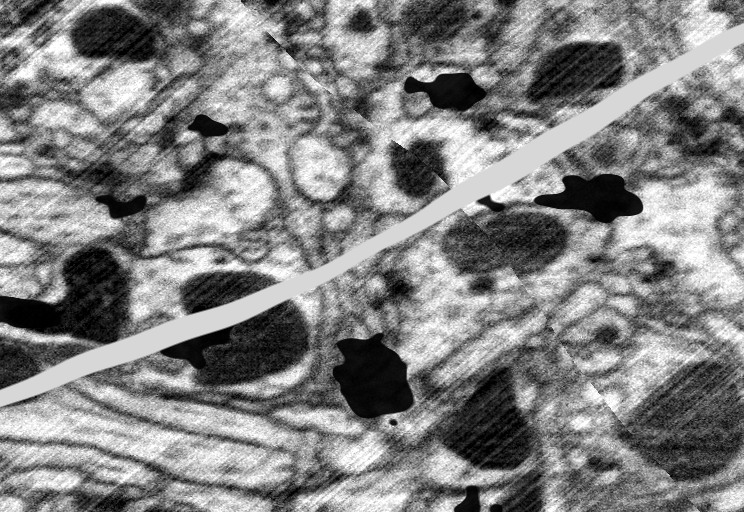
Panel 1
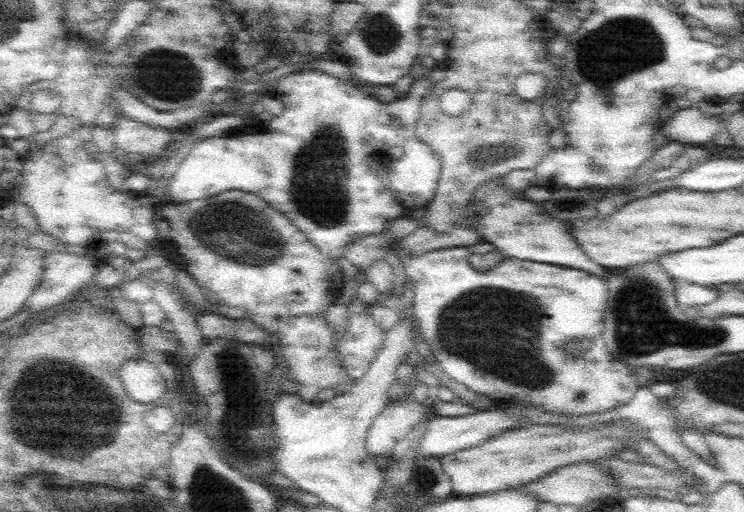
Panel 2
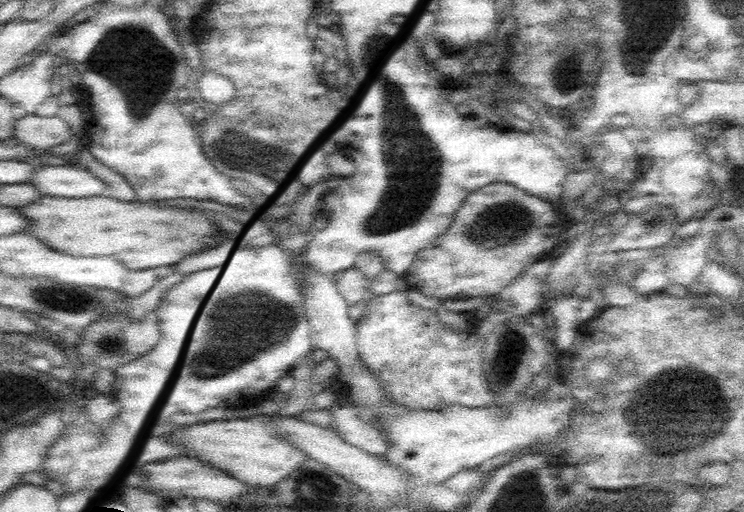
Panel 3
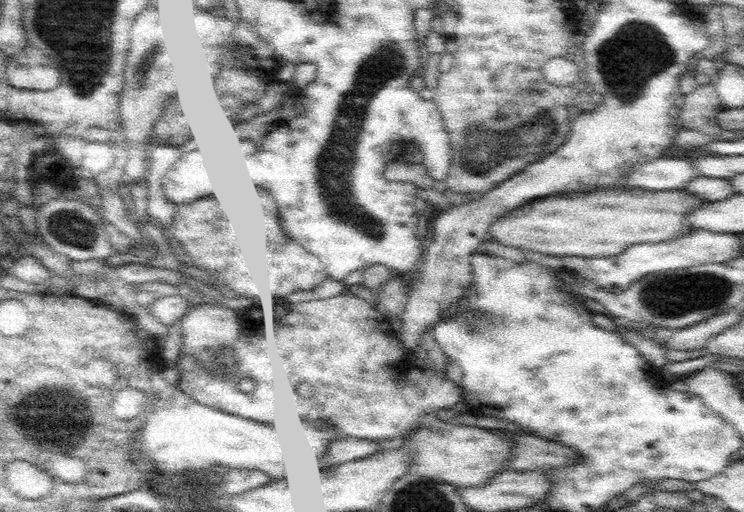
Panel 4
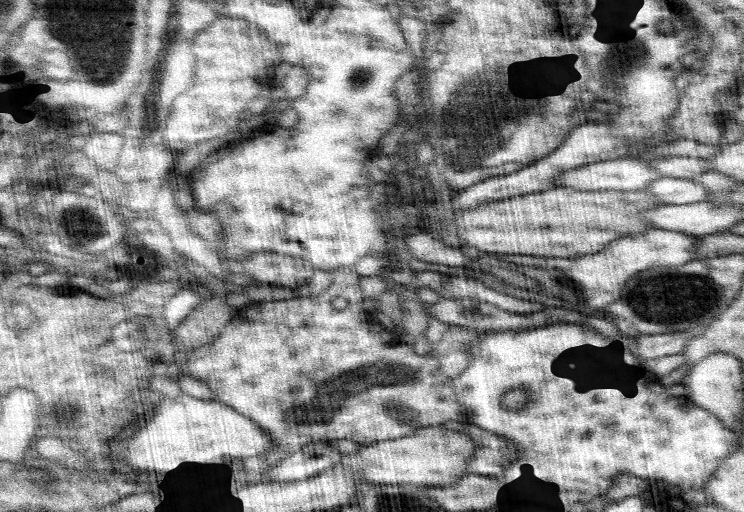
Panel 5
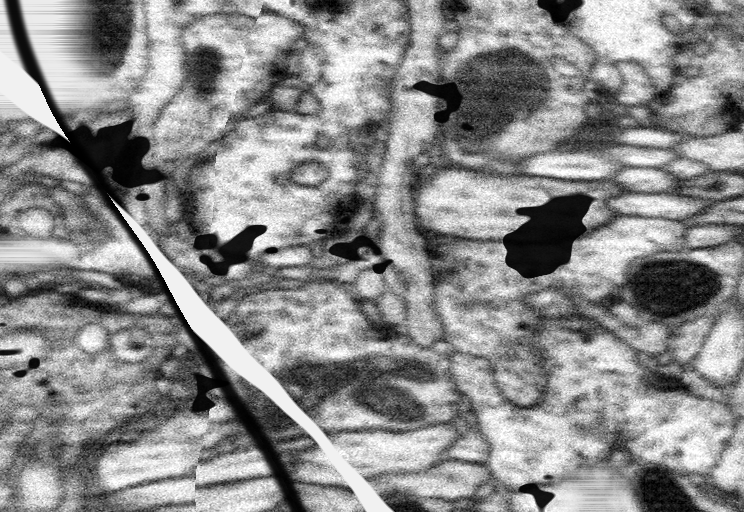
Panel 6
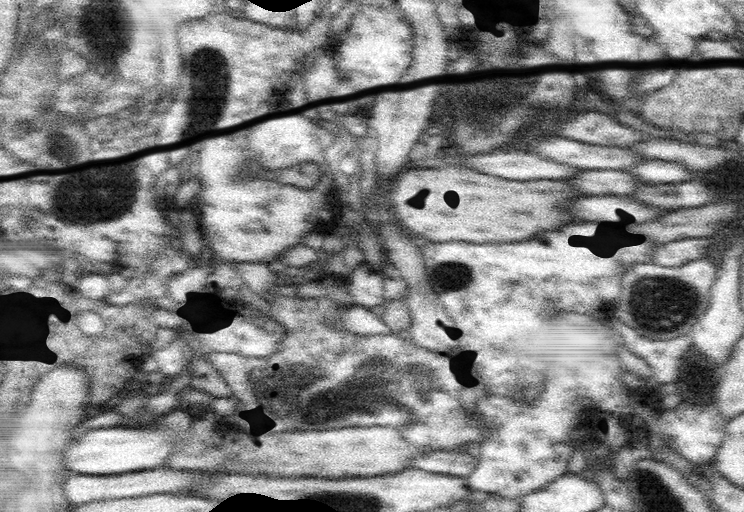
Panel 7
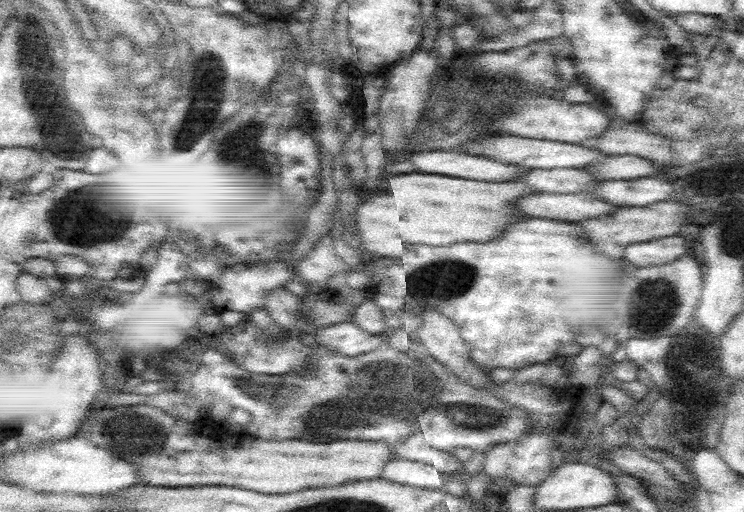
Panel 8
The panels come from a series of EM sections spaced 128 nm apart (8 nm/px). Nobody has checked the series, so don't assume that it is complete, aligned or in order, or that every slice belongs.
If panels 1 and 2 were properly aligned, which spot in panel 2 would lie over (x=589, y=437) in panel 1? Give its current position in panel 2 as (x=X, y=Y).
(x=153, y=434)

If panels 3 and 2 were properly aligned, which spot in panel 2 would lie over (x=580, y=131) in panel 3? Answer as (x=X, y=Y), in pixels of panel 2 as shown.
(x=156, y=136)

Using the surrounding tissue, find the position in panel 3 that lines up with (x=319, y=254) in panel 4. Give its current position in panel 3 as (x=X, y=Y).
(x=426, y=250)

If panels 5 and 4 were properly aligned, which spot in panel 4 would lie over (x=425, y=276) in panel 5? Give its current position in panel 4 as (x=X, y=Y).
(x=431, y=275)

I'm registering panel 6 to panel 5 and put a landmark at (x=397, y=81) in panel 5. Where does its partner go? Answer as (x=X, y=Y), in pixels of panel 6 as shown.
(x=402, y=67)

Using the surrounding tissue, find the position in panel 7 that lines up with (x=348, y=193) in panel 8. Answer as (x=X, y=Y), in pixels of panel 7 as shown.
(x=344, y=171)

